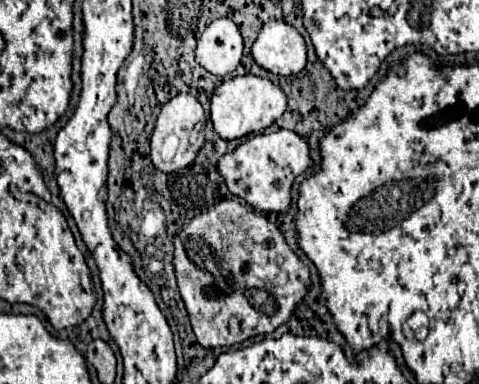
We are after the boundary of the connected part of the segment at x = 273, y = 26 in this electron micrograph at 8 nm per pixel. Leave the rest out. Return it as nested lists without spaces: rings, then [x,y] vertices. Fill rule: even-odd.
[[[270,20],[262,26],[252,56],[258,66],[276,76],[292,76],[306,66],[306,44],[294,26],[284,20]]]

